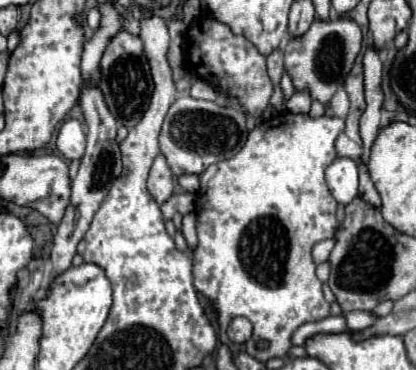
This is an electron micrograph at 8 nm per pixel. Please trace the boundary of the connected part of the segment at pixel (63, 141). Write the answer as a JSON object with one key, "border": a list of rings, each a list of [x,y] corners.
{"border":[[[67,118],[61,128],[59,128],[59,136],[57,136],[57,150],[67,158],[67,160],[75,160],[81,158],[85,152],[85,132],[83,132],[83,124],[75,118]]]}

